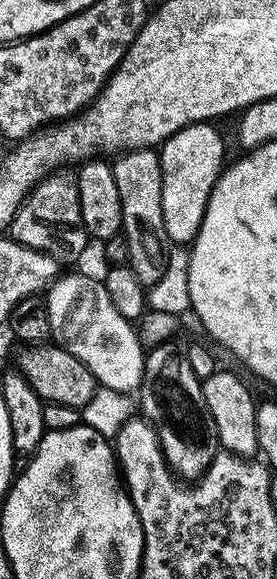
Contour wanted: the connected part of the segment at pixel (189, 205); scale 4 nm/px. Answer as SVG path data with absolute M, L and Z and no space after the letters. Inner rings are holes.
M211 122L190 124L174 132L159 148L161 163L161 207L167 240L175 246L191 244L199 227L205 224L214 185L221 177L226 163L224 141Z

